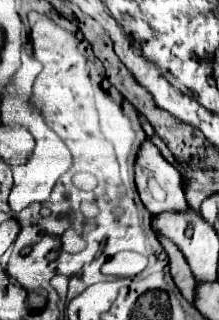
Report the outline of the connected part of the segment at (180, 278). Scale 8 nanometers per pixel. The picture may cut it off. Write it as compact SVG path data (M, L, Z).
M158 234L158 240L160 240L160 244L164 246L164 250L170 258L170 272L172 272L172 278L174 278L178 290L182 292L182 296L188 302L194 302L194 282L196 282L196 278L192 276L184 254L180 254L180 250L176 248L176 244L172 244L172 240L168 240L160 234Z

